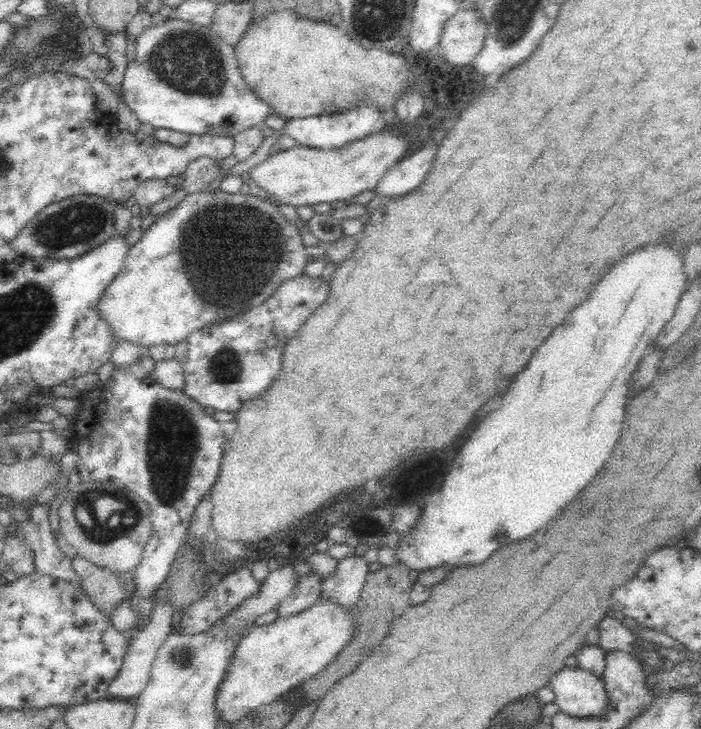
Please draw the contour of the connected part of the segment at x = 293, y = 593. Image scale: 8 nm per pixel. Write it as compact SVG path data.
M314 570L304 576L297 576L294 588L278 604L276 610L278 615L295 614L312 606L312 602L316 602L323 594L321 585L323 582L324 576Z

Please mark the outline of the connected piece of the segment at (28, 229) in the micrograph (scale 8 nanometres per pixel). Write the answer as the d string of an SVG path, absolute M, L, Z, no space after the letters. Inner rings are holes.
M76 195L51 203L38 212L18 232L18 236L6 243L16 256L33 261L64 260L81 257L96 246L111 240L116 235L115 205L94 195Z

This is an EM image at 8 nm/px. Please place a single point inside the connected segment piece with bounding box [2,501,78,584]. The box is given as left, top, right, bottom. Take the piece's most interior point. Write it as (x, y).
(35, 533)

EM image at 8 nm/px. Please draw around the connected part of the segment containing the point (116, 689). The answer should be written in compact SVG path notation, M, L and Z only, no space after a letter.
M162 598L157 600L152 618L148 625L138 636L134 637L134 644L127 648L125 658L121 664L116 677L108 682L106 688L106 694L108 698L127 698L131 701L138 698L142 693L142 690L146 688L150 679L151 665L154 661L158 648L162 645L162 642L166 640L169 631L171 630L172 623L175 622L176 609L172 606L172 601L169 598Z

